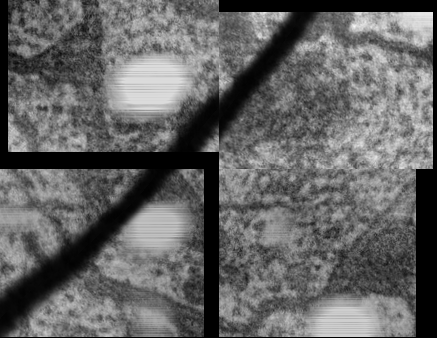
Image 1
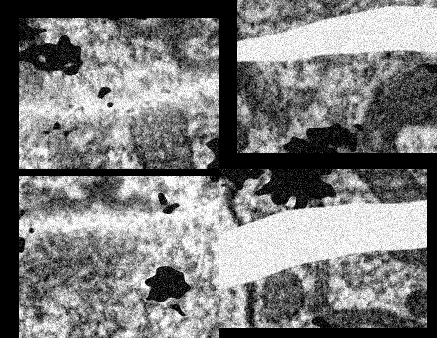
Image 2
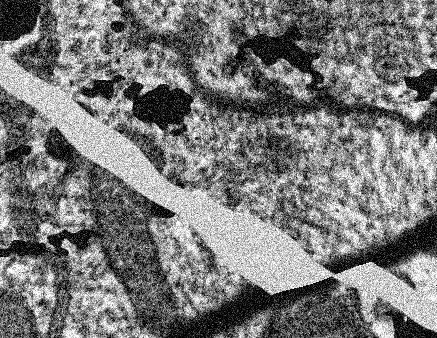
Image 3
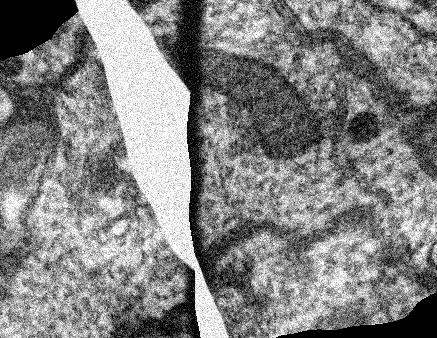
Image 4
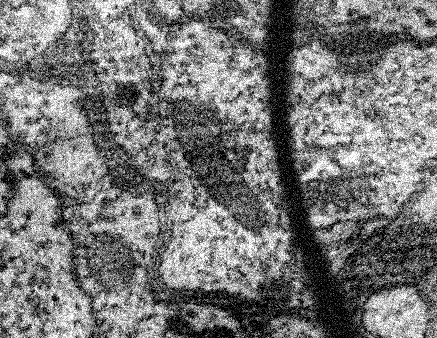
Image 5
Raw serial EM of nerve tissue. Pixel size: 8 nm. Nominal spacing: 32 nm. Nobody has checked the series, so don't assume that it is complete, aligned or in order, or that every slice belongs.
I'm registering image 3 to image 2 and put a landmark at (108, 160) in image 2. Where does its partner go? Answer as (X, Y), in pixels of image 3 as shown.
(58, 209)

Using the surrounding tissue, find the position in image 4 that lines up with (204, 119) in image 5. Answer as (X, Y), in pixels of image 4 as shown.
(277, 138)

